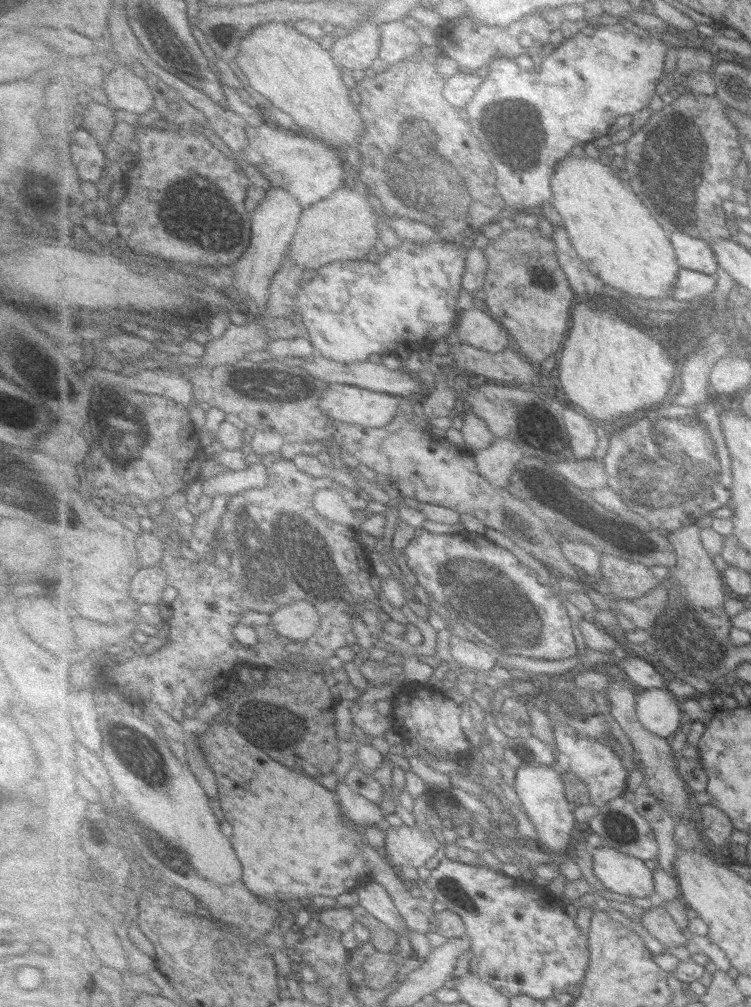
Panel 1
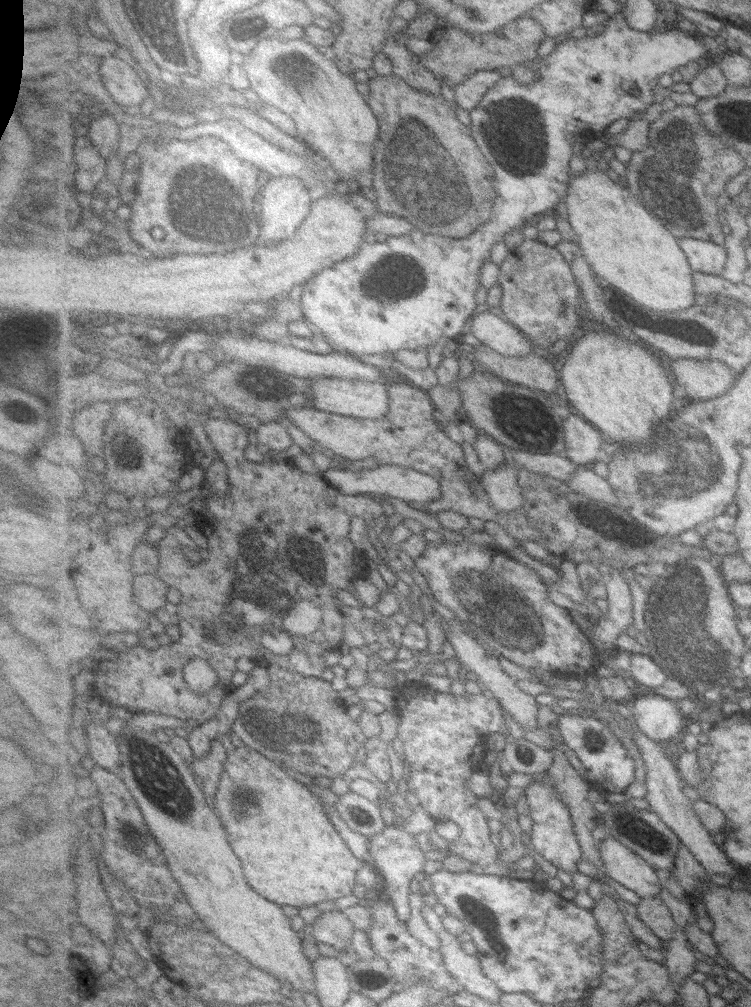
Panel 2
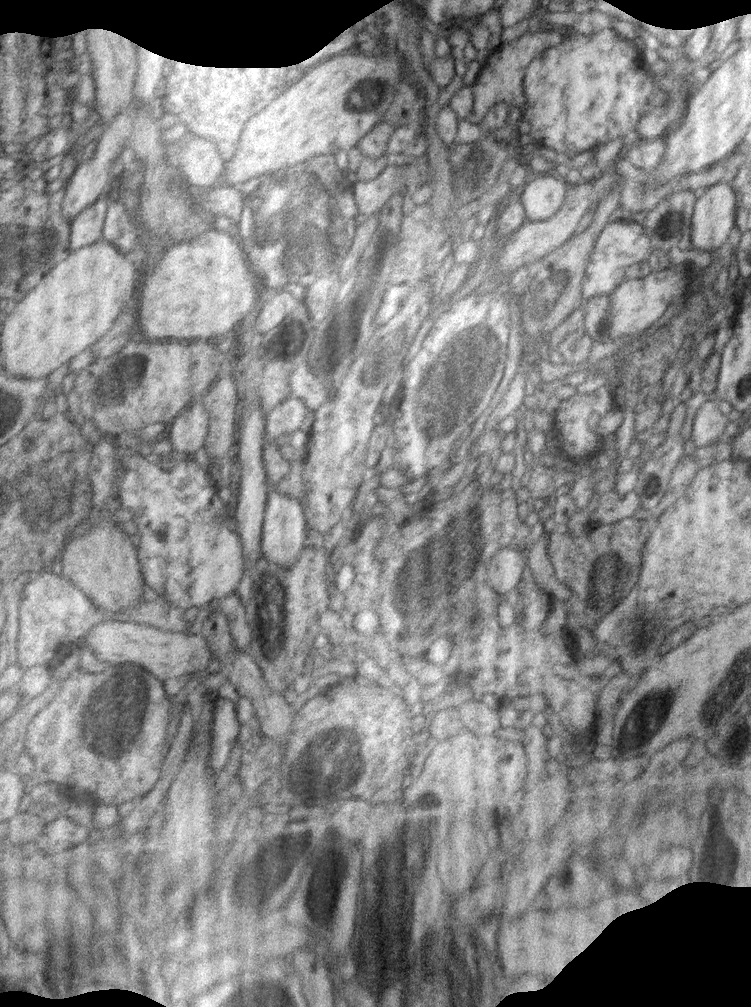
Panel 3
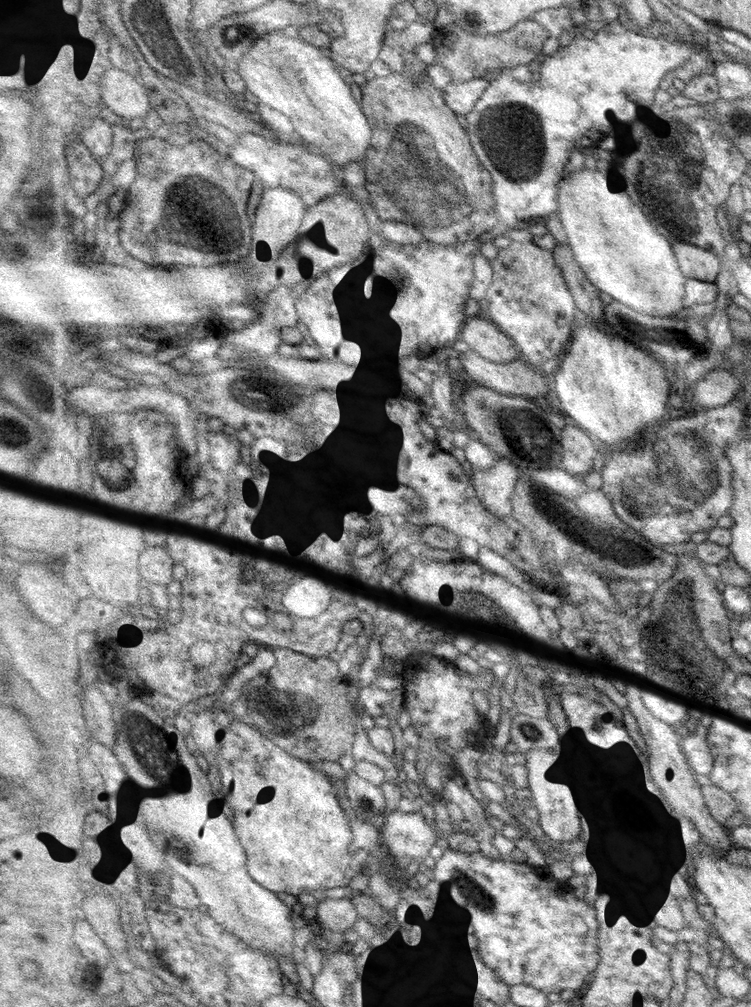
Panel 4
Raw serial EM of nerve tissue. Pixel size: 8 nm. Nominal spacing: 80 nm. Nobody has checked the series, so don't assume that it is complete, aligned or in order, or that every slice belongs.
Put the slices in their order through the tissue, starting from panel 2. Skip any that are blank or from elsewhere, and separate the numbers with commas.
2, 4, 1, 3

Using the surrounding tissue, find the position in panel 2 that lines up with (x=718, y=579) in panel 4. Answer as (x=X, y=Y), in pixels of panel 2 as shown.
(x=722, y=567)

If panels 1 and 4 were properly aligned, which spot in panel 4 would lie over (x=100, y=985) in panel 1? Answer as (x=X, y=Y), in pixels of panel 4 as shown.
(x=103, y=977)

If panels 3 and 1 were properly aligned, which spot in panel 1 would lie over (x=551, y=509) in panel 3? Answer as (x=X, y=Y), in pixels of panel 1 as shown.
(x=348, y=677)

